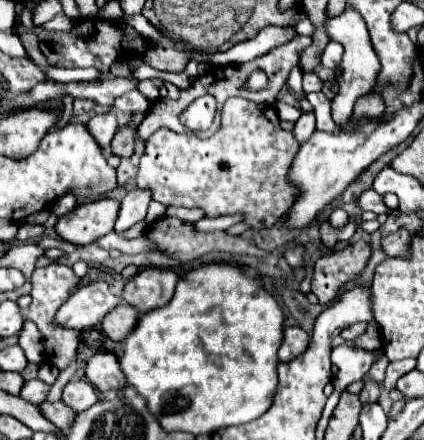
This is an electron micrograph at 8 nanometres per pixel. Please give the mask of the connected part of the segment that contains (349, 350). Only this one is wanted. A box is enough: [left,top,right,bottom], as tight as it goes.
[323,345,379,415]

